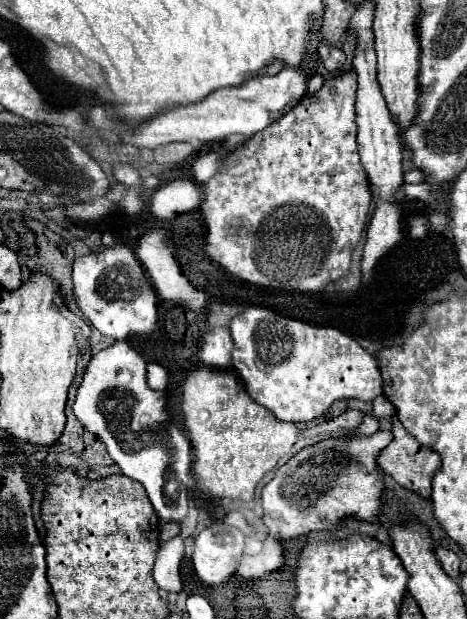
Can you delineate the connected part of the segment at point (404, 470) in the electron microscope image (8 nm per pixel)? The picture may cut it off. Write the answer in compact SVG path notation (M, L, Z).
M394 414L392 416L392 442L380 452L380 456L378 456L378 464L380 464L380 468L386 472L386 474L390 474L400 486L404 486L406 490L412 490L412 492L416 492L416 494L420 494L420 496L424 496L424 498L428 498L430 496L430 486L432 486L432 478L434 478L434 472L440 468L440 456L438 454L434 454L434 450L432 448L428 448L428 446L422 446L412 434L408 434L406 430L404 430L404 426L400 424L400 420L398 420L398 416Z

